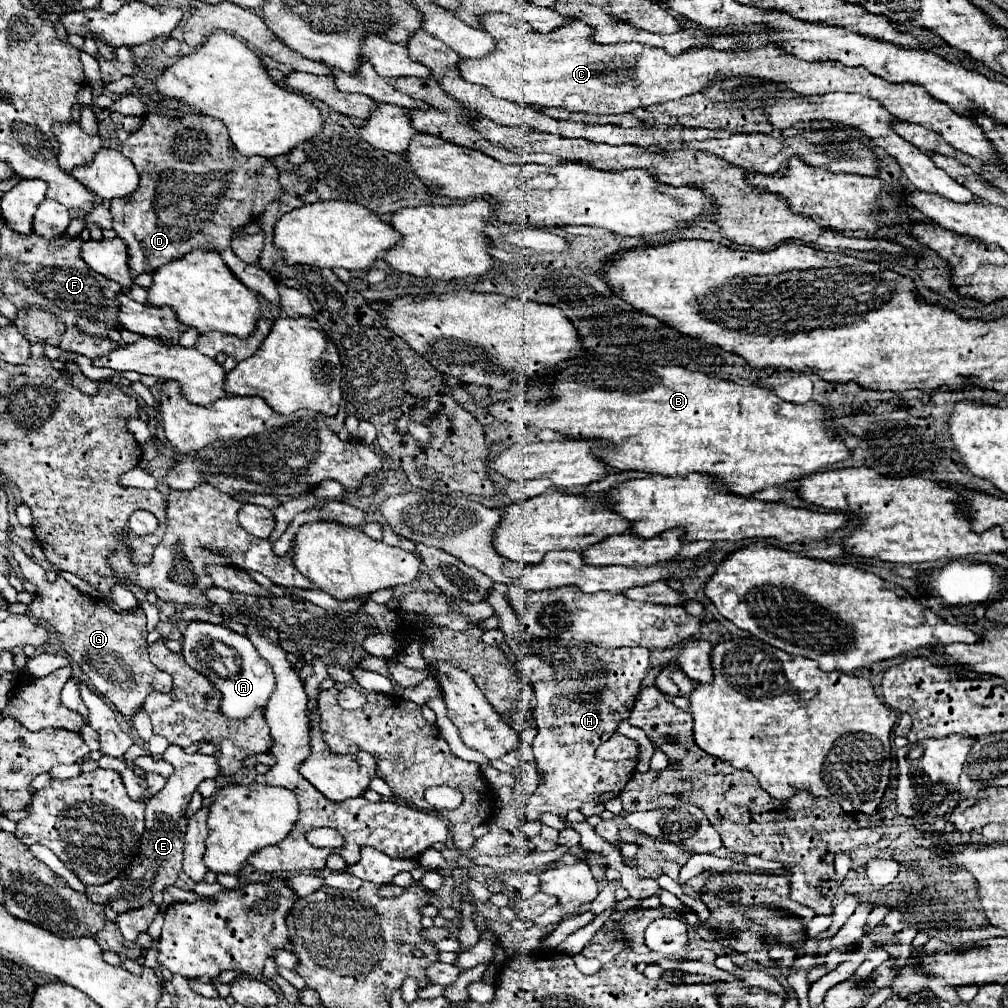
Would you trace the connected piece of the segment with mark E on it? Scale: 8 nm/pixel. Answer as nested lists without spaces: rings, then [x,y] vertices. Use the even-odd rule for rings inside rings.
[[[168,746],[164,752],[164,760],[174,766],[174,774],[166,778],[166,786],[146,802],[146,830],[142,836],[140,852],[134,858],[122,876],[100,884],[100,886],[86,886],[86,894],[92,896],[94,902],[102,904],[108,902],[116,912],[132,910],[146,906],[152,902],[152,894],[162,892],[166,886],[174,884],[184,860],[184,832],[186,832],[186,808],[190,804],[192,792],[196,786],[206,778],[220,778],[220,764],[218,756],[204,756],[204,754],[186,754],[180,746]]]

